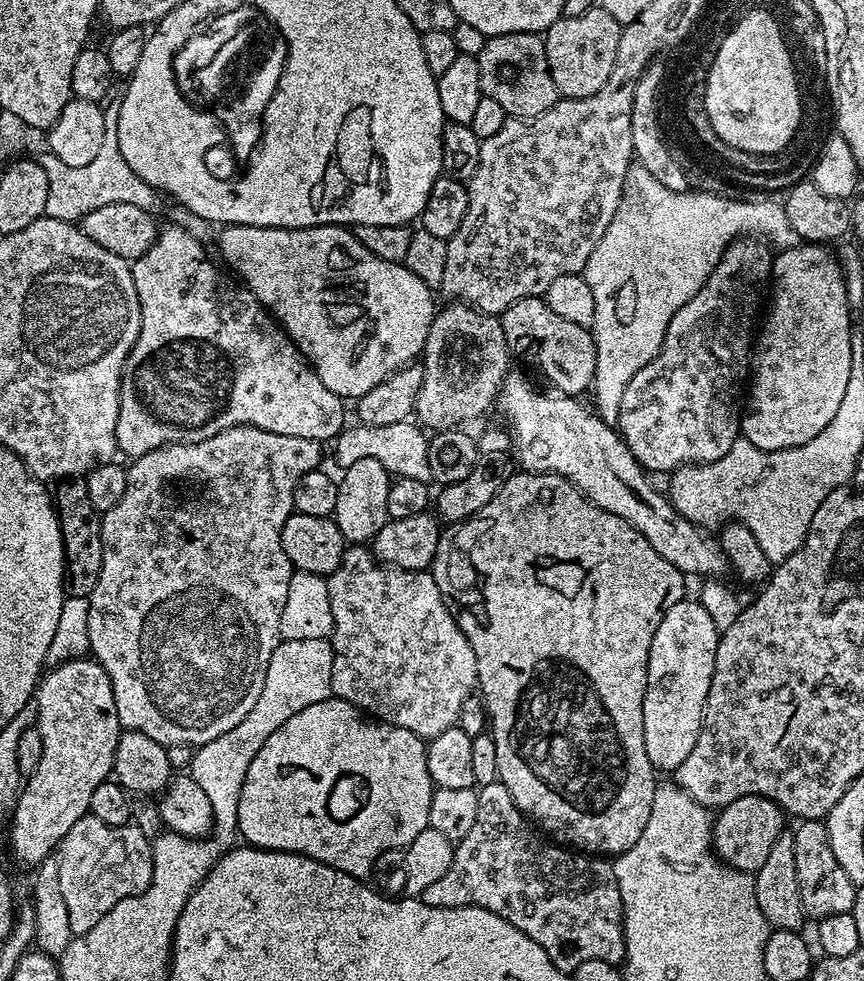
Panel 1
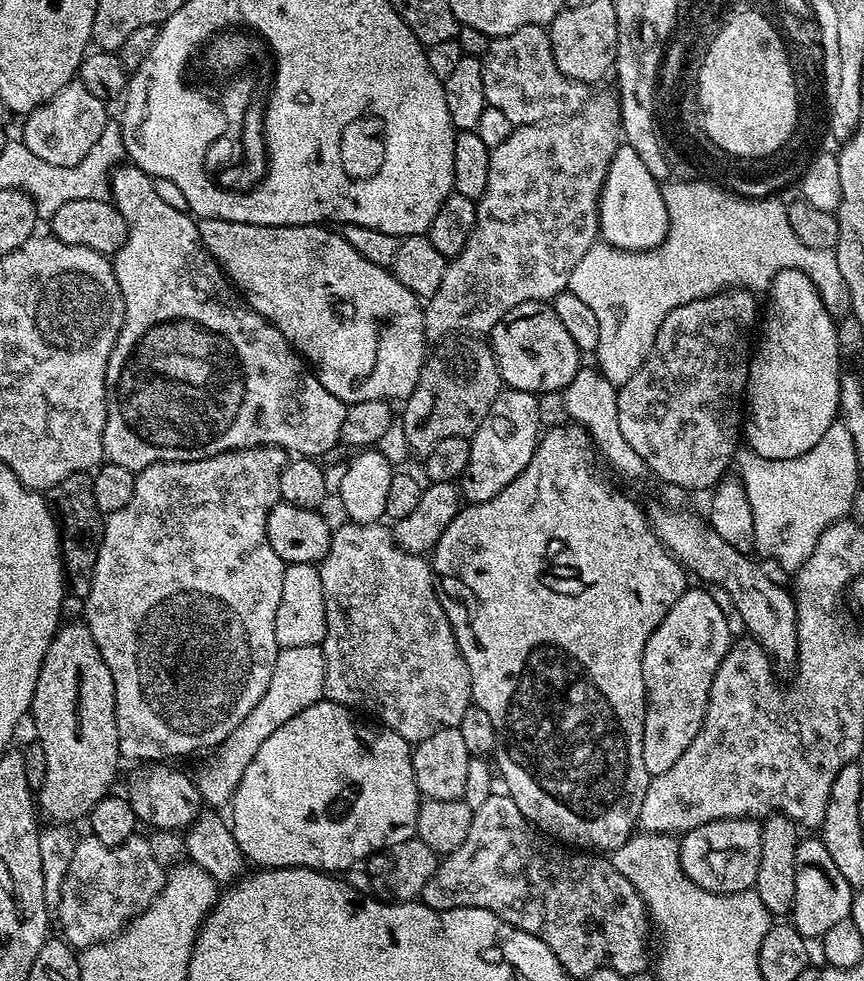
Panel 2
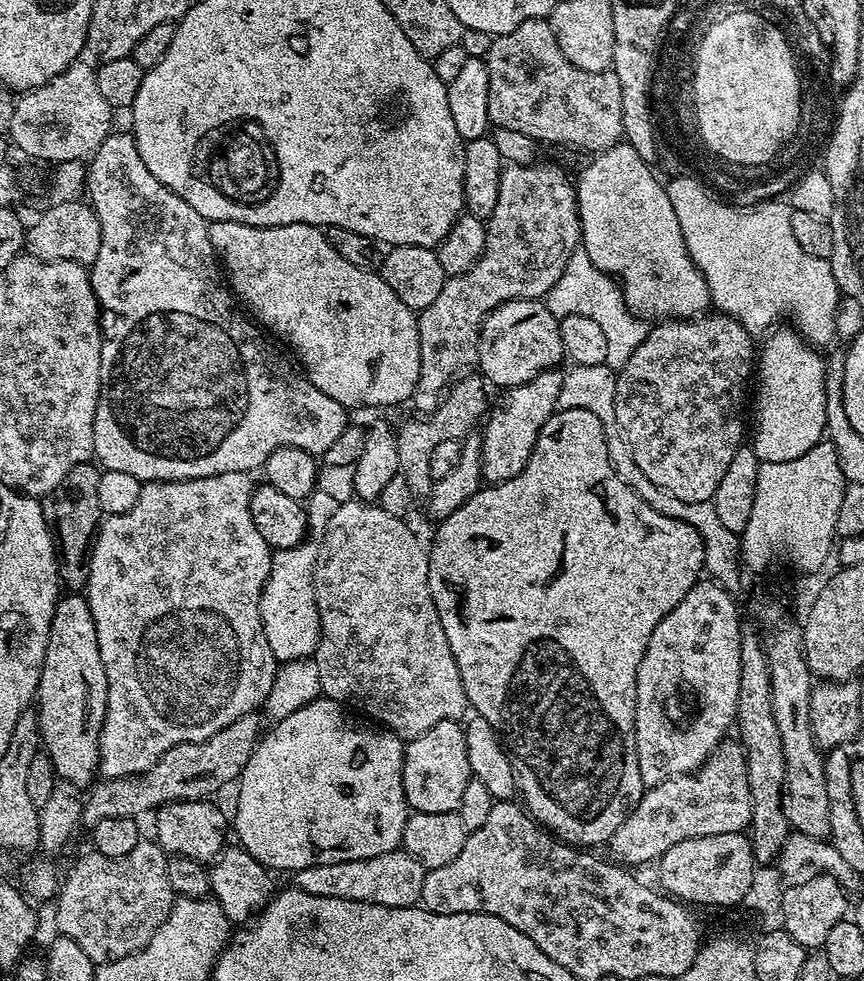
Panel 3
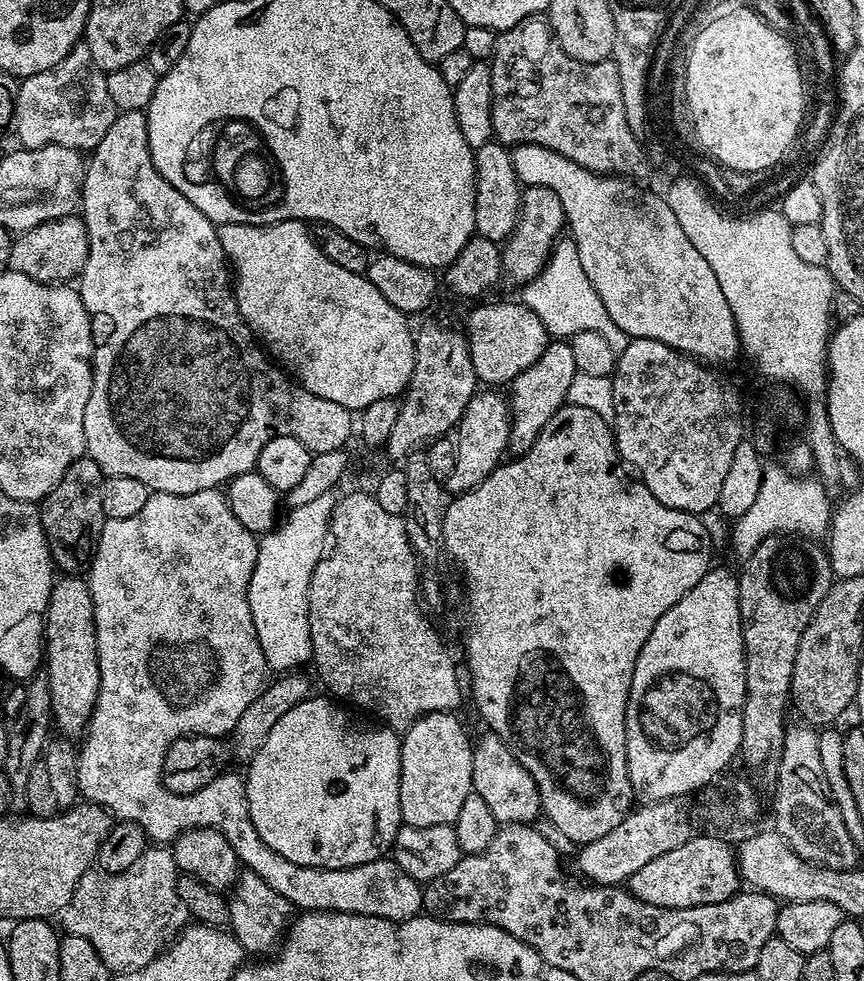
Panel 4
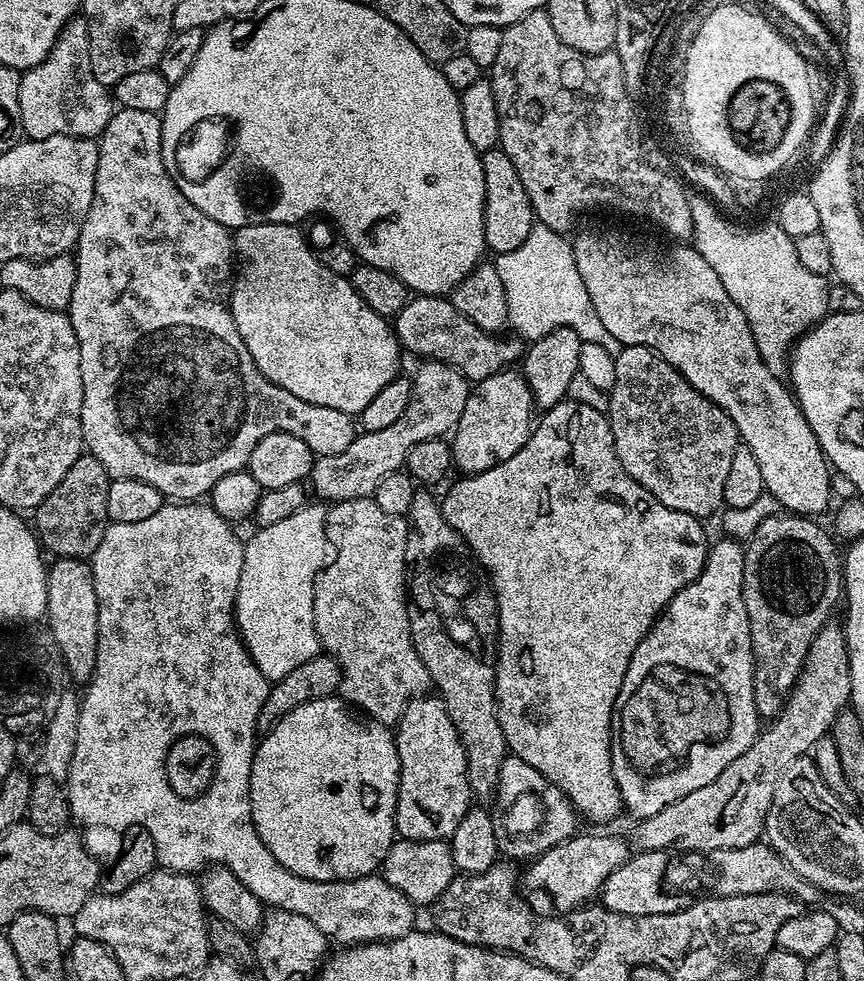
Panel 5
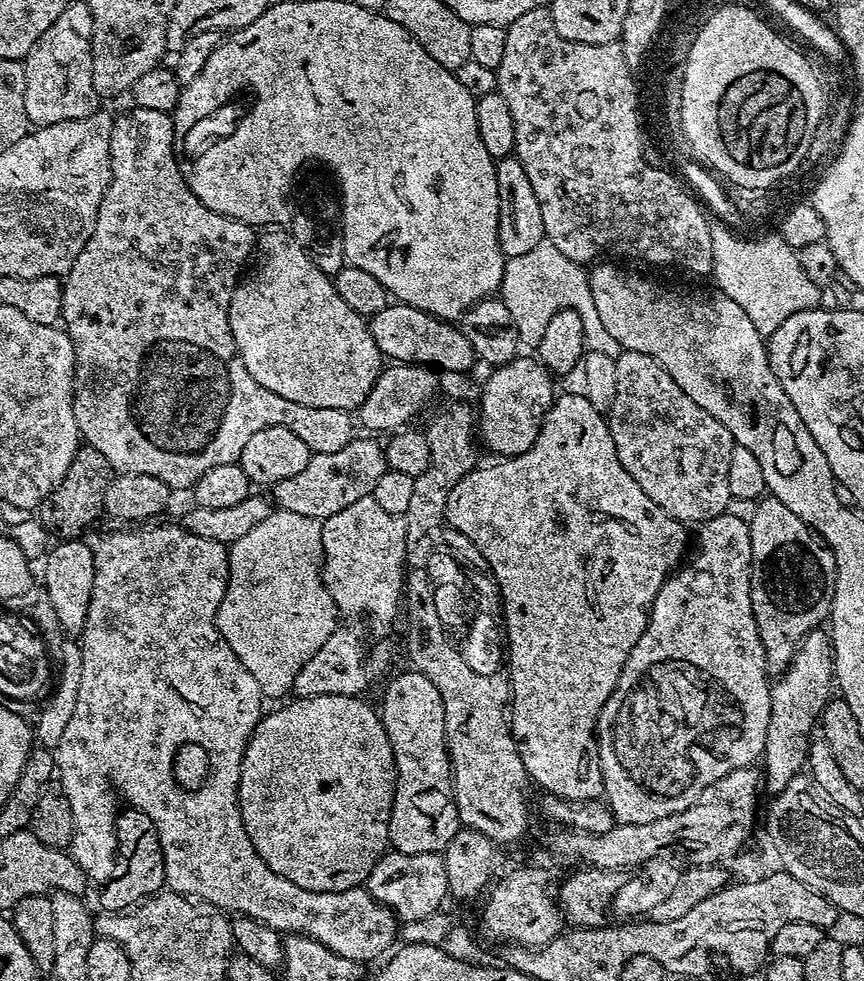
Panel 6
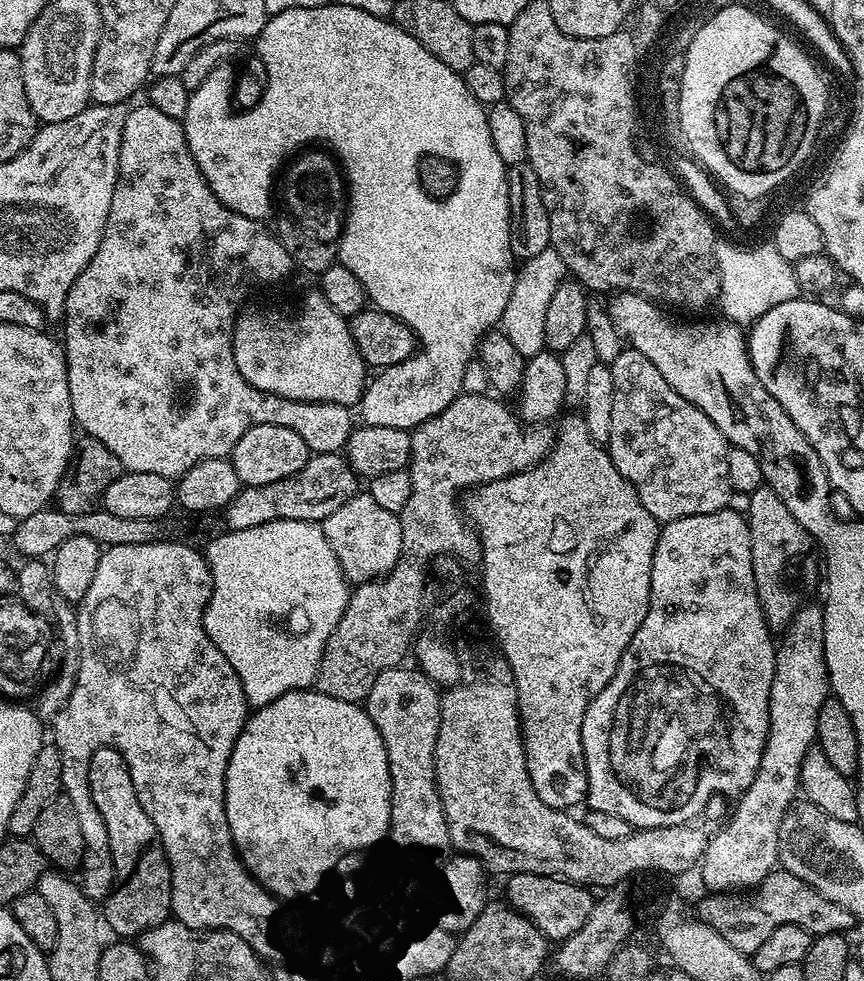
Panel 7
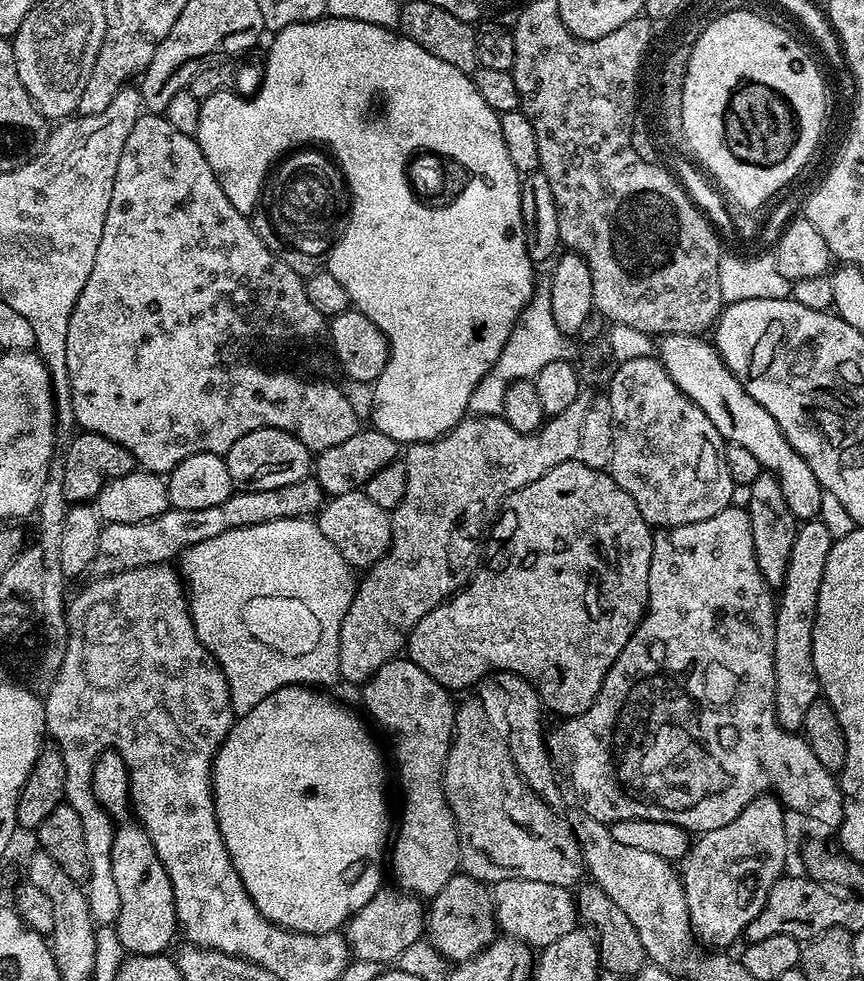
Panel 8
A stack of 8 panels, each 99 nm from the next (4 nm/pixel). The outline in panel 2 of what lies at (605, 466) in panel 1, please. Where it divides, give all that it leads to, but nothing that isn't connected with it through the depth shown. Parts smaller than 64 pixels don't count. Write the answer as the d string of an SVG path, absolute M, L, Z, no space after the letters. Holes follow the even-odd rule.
M664 502L647 505L648 524L654 534L671 552L685 573L697 576L705 585L717 584L732 599L740 620L749 637L764 647L765 653L781 669L791 669L798 654L798 622L796 621L796 602L791 591L780 588L776 580L771 580L747 552L734 550L730 542L722 542L713 528L708 527L689 510L677 510Z

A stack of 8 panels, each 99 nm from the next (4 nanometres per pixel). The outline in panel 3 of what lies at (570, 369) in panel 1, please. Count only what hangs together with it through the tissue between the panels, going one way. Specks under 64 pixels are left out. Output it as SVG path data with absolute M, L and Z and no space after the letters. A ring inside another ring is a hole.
M543 299L511 300L498 306L484 319L484 325L480 328L480 344L476 348L476 355L479 375L491 387L493 384L496 390L522 386L522 382L530 382L530 378L534 378L538 374L553 371L559 365L556 363L565 359L557 313L550 311Z

